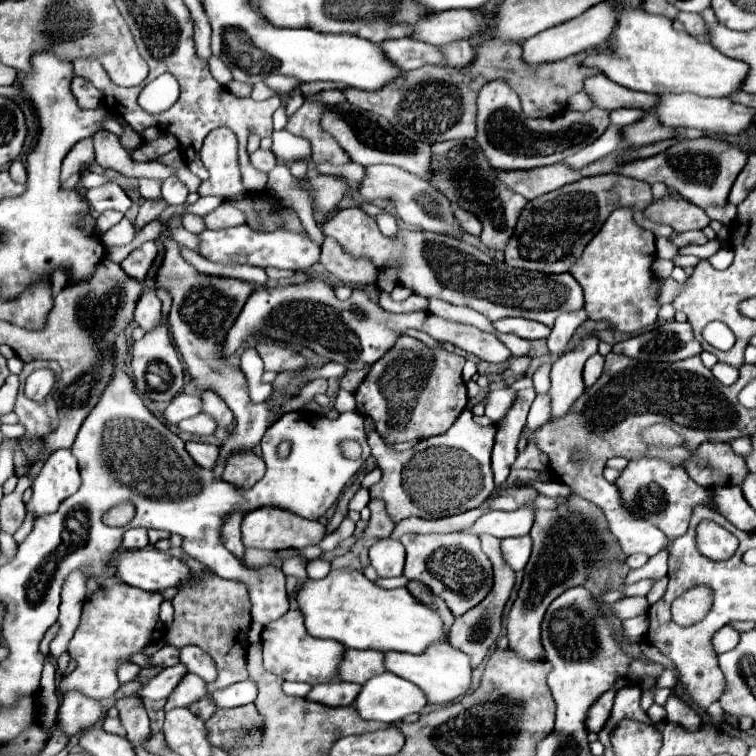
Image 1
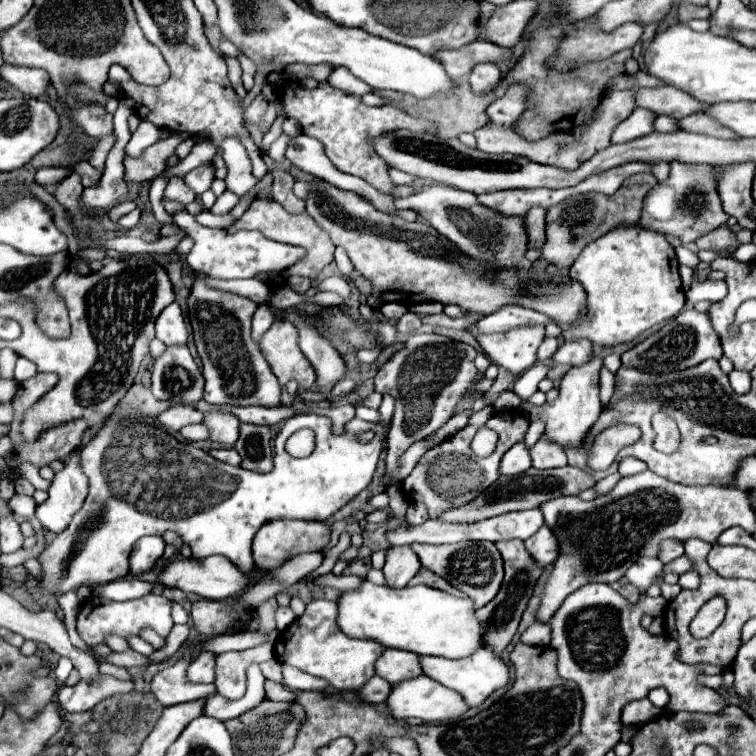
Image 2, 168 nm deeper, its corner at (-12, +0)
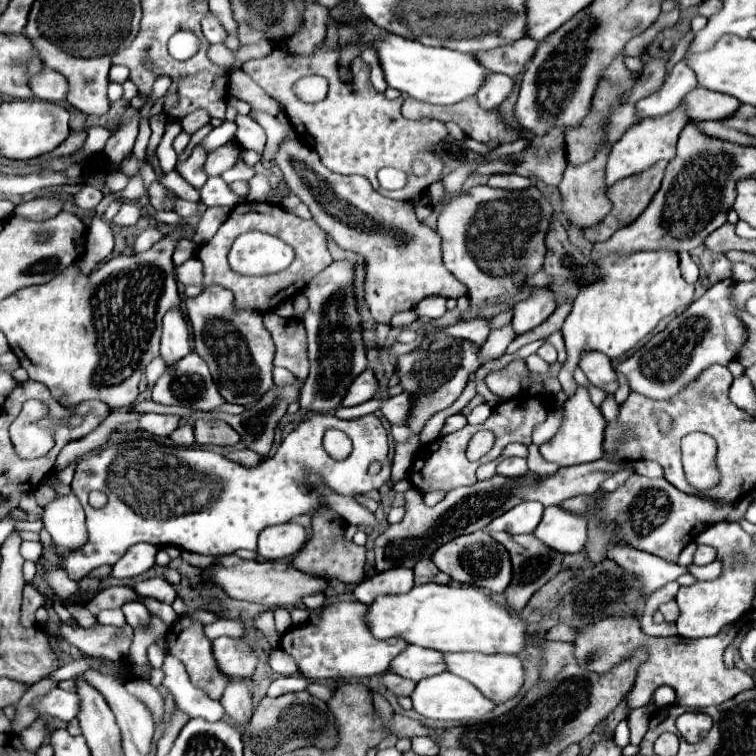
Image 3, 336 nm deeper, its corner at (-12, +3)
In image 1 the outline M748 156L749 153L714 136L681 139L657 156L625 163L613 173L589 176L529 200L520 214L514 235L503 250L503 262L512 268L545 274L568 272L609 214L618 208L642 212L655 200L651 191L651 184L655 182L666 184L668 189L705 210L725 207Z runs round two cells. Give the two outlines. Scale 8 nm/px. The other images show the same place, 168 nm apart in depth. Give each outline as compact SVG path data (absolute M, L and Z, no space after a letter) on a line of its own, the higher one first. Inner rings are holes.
M714 136L681 139L667 151L657 156L625 163L615 169L615 174L643 180L648 185L660 182L689 202L707 210L708 207L725 207L738 174L746 165L749 153L733 147Z
M621 174L589 176L527 202L514 235L503 250L504 263L512 268L560 274L568 272L573 261L614 210L631 208L642 212L655 200L651 185Z

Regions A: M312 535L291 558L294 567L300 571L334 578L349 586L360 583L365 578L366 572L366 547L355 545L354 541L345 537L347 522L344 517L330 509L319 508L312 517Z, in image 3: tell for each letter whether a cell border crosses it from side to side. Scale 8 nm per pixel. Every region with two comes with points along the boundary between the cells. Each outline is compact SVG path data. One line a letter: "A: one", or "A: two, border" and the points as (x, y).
A: one

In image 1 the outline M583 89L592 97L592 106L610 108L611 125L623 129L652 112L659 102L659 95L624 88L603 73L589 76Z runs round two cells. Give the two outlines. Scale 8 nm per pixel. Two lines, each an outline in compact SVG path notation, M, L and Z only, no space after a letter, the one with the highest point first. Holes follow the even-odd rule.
M603 73L589 76L583 89L592 97L592 106L597 108L637 108L644 112L652 112L659 102L659 95L624 88L612 82Z
M610 108L611 125L620 126L620 128L624 129L626 126L632 125L635 122L638 122L638 120L641 120L647 113L648 112L644 112L644 110L639 110L637 108Z

